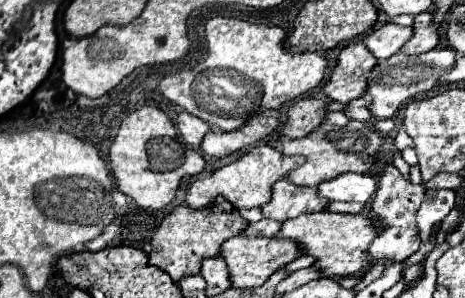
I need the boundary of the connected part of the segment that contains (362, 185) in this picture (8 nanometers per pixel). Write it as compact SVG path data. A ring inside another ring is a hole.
M344 173L336 179L322 181L320 195L330 201L356 201L368 203L376 193L376 183L368 175L360 173Z

